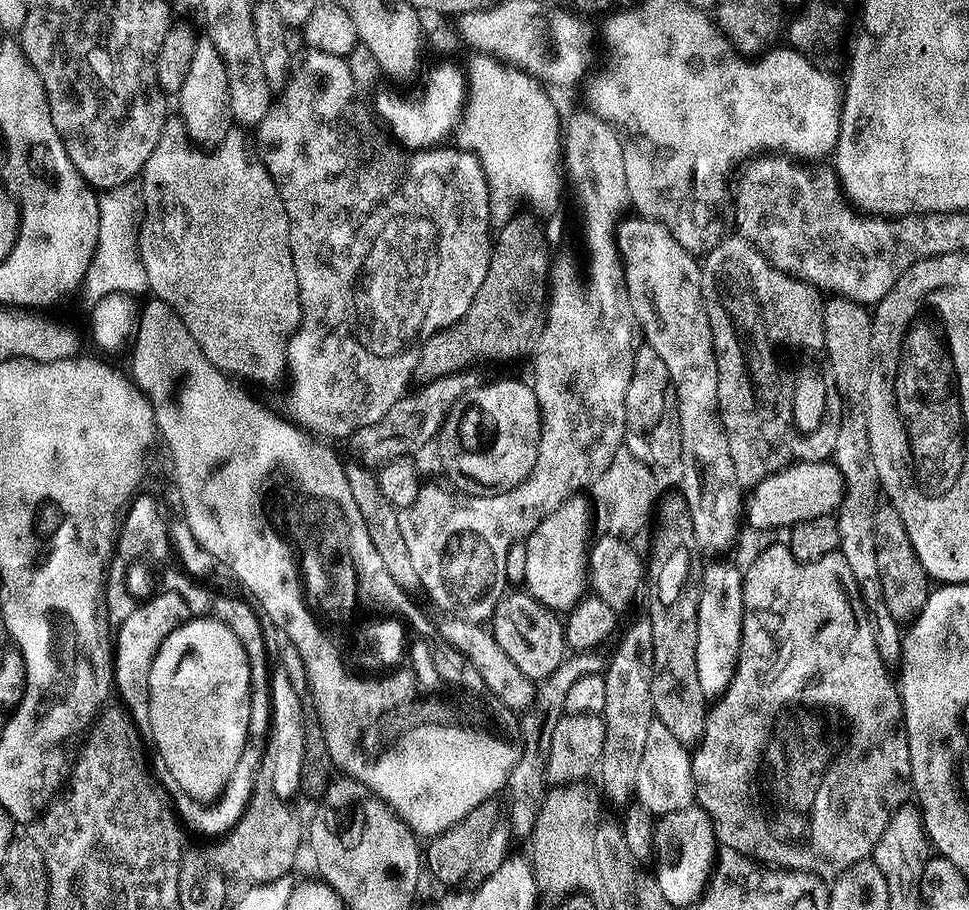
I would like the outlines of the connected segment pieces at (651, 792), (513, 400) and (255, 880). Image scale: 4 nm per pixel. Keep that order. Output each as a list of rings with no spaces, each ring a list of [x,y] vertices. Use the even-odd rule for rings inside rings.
[[[653,719],[646,730],[646,744],[642,746],[642,758],[638,762],[635,799],[641,808],[659,818],[671,812],[680,812],[683,808],[693,807],[692,759],[689,749],[666,726]]]
[[[484,382],[465,393],[448,412],[438,433],[438,460],[444,472],[477,484],[477,489],[503,490],[520,484],[530,474],[539,441],[540,407],[531,383]]]
[[[267,778],[257,779],[240,821],[206,848],[208,863],[222,877],[240,884],[272,884],[282,879],[295,866],[300,844],[302,848],[302,820],[300,824],[295,810],[288,807],[292,806],[272,793]]]

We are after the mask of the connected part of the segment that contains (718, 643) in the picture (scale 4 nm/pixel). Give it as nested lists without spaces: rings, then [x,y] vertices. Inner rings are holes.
[[[712,564],[700,576],[696,598],[696,670],[705,698],[718,698],[736,669],[744,617],[744,578],[732,564]]]

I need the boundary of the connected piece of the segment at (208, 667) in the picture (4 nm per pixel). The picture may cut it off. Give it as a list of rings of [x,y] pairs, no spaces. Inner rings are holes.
[[[211,616],[185,619],[184,623],[168,635],[166,642],[162,642],[150,666],[147,731],[152,732],[155,755],[166,762],[166,770],[174,774],[174,782],[178,782],[178,786],[190,798],[203,802],[219,799],[248,742],[249,718],[249,666],[241,643],[234,638],[233,631],[228,626]]]

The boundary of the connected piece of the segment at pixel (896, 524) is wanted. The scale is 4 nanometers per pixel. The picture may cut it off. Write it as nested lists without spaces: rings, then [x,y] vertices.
[[[884,502],[875,510],[872,521],[872,541],[874,542],[874,558],[878,564],[878,578],[882,582],[882,598],[886,602],[886,610],[898,622],[908,622],[915,618],[928,600],[930,581],[926,570],[914,554],[910,540],[906,538],[906,530],[891,504]]]

